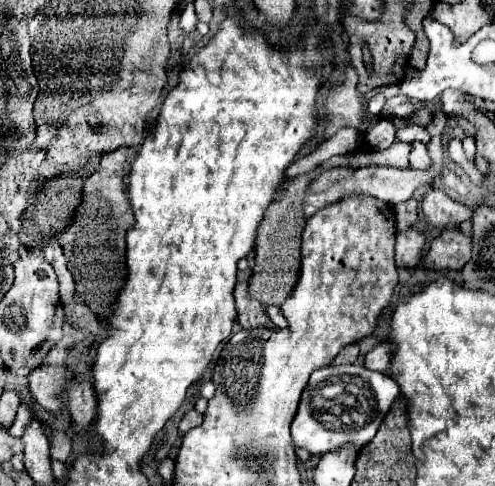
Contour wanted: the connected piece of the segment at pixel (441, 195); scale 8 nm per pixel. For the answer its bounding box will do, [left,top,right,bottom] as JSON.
[422,189,472,229]

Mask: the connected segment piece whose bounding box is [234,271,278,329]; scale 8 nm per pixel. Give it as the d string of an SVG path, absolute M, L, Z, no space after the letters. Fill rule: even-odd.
M240 271L238 283L234 287L234 301L236 301L236 321L242 325L242 329L256 329L256 327L266 327L266 329L278 329L270 317L266 315L266 311L262 309L262 305L258 305L258 301L250 301L250 295L246 293L246 277Z

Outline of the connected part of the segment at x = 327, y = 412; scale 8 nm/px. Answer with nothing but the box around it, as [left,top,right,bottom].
[292,365,400,455]

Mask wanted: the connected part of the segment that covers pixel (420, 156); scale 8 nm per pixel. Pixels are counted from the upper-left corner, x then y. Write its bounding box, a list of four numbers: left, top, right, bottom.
[410,143,432,169]

